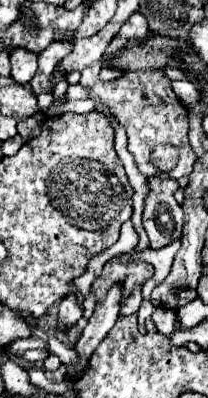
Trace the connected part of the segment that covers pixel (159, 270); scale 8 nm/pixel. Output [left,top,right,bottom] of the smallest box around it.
[118,239,180,299]

